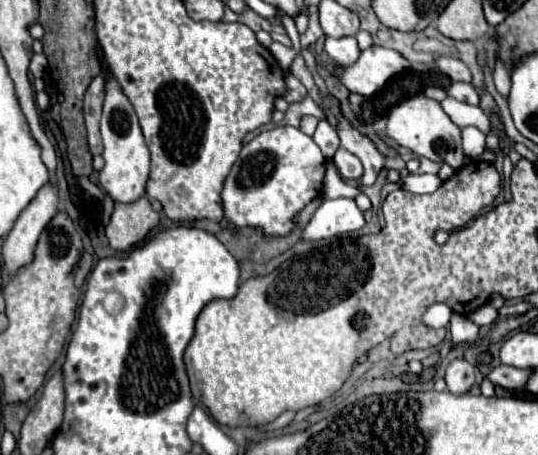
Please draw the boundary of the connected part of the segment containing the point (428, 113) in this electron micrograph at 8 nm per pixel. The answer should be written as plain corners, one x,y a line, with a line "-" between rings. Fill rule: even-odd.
414,95
402,103
398,103
388,115
386,115
386,137
394,139
398,145
410,149
412,153
420,157
428,157
438,163
448,163
454,171
458,171
464,165
464,153
462,153
462,139
460,129
452,125
450,117
444,113
438,101
428,99
426,95

